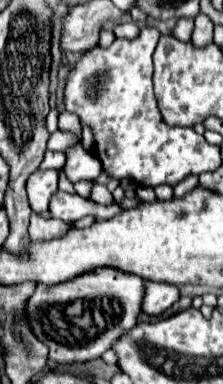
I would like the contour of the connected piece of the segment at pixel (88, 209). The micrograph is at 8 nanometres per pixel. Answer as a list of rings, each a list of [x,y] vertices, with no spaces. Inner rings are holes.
[[[61,190],[49,202],[51,216],[65,220],[65,222],[75,222],[87,214],[93,214],[97,216],[97,220],[103,220],[103,218],[111,218],[113,214],[121,214],[123,210],[125,208],[121,208],[119,202],[111,206],[101,206],[101,204],[93,204],[87,198],[81,198],[79,194],[67,194]]]

